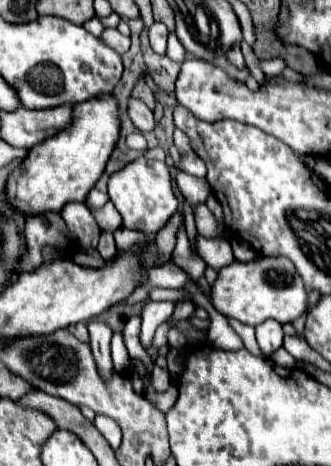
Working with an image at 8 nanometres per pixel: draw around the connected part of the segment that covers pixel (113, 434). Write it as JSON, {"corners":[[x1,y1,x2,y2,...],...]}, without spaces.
{"corners":[[97,415,97,417,95,417,95,427,97,427,99,433,109,441,109,445,111,445,113,449,119,447,119,443,121,443,121,431,119,431,119,425,117,425,113,419,107,419,107,417,103,417,103,415]]}

